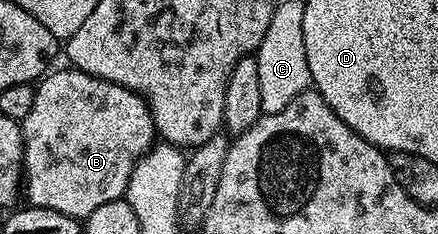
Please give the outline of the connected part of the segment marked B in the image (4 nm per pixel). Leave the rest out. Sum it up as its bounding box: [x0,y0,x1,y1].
[22,66,158,218]

